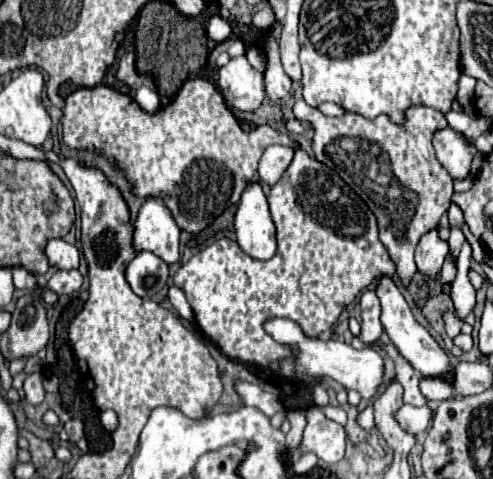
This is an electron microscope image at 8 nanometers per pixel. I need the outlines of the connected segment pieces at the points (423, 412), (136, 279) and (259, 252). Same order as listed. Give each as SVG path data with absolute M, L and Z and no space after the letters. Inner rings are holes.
M404 404L396 416L398 424L402 424L402 430L410 432L410 434L420 434L422 430L428 428L430 424L430 418L432 418L432 412L428 406L422 406L422 408L414 408L414 406L408 406Z
M138 252L126 268L126 280L134 294L150 298L164 288L168 280L168 266L152 252Z
M250 182L242 192L234 228L236 240L248 256L268 260L276 254L276 230L260 182Z

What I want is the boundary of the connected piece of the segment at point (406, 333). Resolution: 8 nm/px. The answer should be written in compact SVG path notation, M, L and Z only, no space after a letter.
M380 276L378 284L376 284L376 296L380 298L380 306L382 306L382 314L380 314L380 322L386 330L386 334L390 336L392 344L396 346L396 350L400 352L400 356L404 356L412 368L420 374L420 376L444 376L444 378L452 378L452 366L450 360L446 356L446 352L438 346L438 342L428 334L428 330L416 322L416 318L412 316L402 292L398 290L396 282L392 280L392 276Z

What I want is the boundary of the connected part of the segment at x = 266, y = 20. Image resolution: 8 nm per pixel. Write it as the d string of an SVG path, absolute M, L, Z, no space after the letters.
M269 4L261 10L254 12L252 26L254 26L256 30L267 29L272 25L272 22L274 22L274 12L272 12Z

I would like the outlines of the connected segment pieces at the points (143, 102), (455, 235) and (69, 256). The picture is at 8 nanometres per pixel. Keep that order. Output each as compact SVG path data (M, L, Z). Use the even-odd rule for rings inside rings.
M138 88L138 92L136 92L134 98L142 106L142 110L146 110L146 112L156 112L160 108L160 98L150 88Z
M452 228L450 238L448 238L448 244L450 244L450 254L452 254L454 258L458 258L460 248L462 248L464 242L466 242L466 240L464 240L464 234L462 234L458 228Z
M50 240L46 246L46 256L50 266L58 270L74 270L78 268L78 260L80 260L78 248L64 240Z

